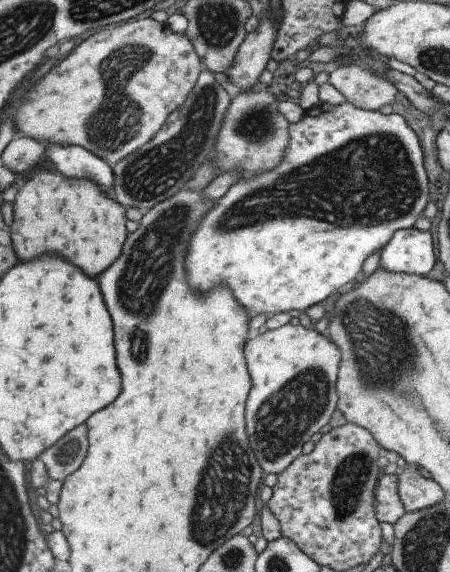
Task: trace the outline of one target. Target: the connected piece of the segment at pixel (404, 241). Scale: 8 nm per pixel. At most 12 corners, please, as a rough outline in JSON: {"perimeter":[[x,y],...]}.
{"perimeter":[[413,225],[392,233],[379,266],[424,276],[434,263],[431,235]]}

